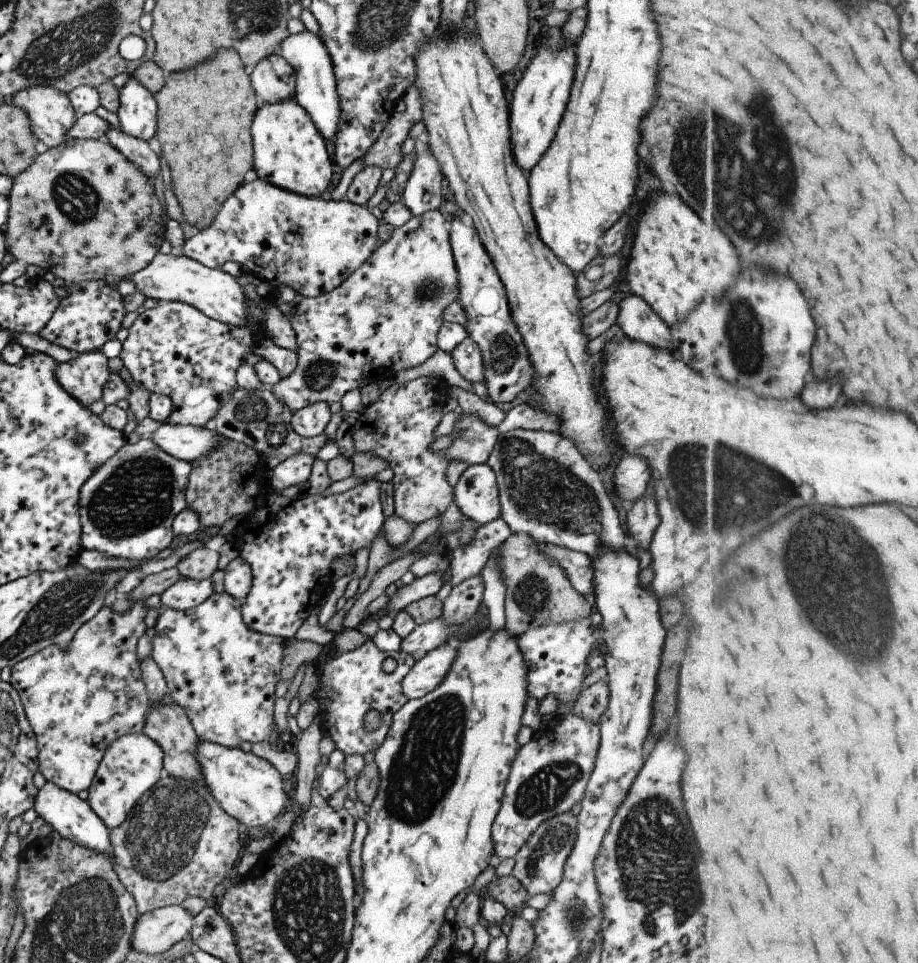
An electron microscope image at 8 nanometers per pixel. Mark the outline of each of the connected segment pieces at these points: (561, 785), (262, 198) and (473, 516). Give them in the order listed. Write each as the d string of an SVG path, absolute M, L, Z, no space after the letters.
M570 711L560 720L557 720L557 724L553 728L545 726L541 730L536 730L529 742L521 745L521 748L517 750L517 758L513 758L513 762L511 762L511 772L507 776L499 812L497 812L497 816L493 820L493 826L491 826L492 854L495 854L499 860L513 857L545 819L563 812L570 812L573 804L577 804L581 800L583 794L585 794L587 779L593 770L597 756L598 726L598 723L587 722L587 720L575 716Z
M256 179L241 183L225 199L209 228L200 230L196 236L187 239L181 250L187 258L192 258L207 268L219 269L224 262L231 260L273 287L284 284L303 298L315 298L337 288L371 256L378 245L378 225L379 220L371 215L366 206L359 206L345 199L333 201L301 196Z
M485 463L468 465L452 489L453 504L475 524L480 526L499 518L496 478Z

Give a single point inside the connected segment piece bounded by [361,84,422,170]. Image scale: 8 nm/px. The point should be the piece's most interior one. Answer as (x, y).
(384, 153)

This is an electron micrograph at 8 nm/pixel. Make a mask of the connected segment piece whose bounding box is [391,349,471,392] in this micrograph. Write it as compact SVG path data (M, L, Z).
M439 349L435 350L423 364L397 370L391 380L392 384L400 385L422 376L439 377L450 387L459 387L465 392L471 392L471 383L455 370L450 354L445 354Z

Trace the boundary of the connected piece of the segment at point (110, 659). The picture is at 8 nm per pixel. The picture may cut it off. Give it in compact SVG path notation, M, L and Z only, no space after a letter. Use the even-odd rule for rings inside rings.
M137 600L132 602L131 608L123 614L113 612L110 608L104 604L99 610L93 615L93 618L89 618L87 622L84 622L73 634L71 642L64 647L48 646L43 650L16 662L10 668L10 678L8 683L13 687L13 690L17 691L17 696L21 698L21 706L24 710L27 722L33 731L34 737L36 738L37 754L38 754L38 772L43 778L55 786L66 790L73 794L81 792L81 790L88 790L91 784L92 778L97 770L97 765L101 760L105 748L109 746L113 739L119 738L121 735L136 732L141 733L143 730L143 724L145 724L145 714L149 712L150 700L148 699L147 692L145 690L142 678L141 669L139 668L137 654L135 652L137 640L143 632L145 632L146 626L144 622L145 615L147 614L148 608L143 605L143 600Z

